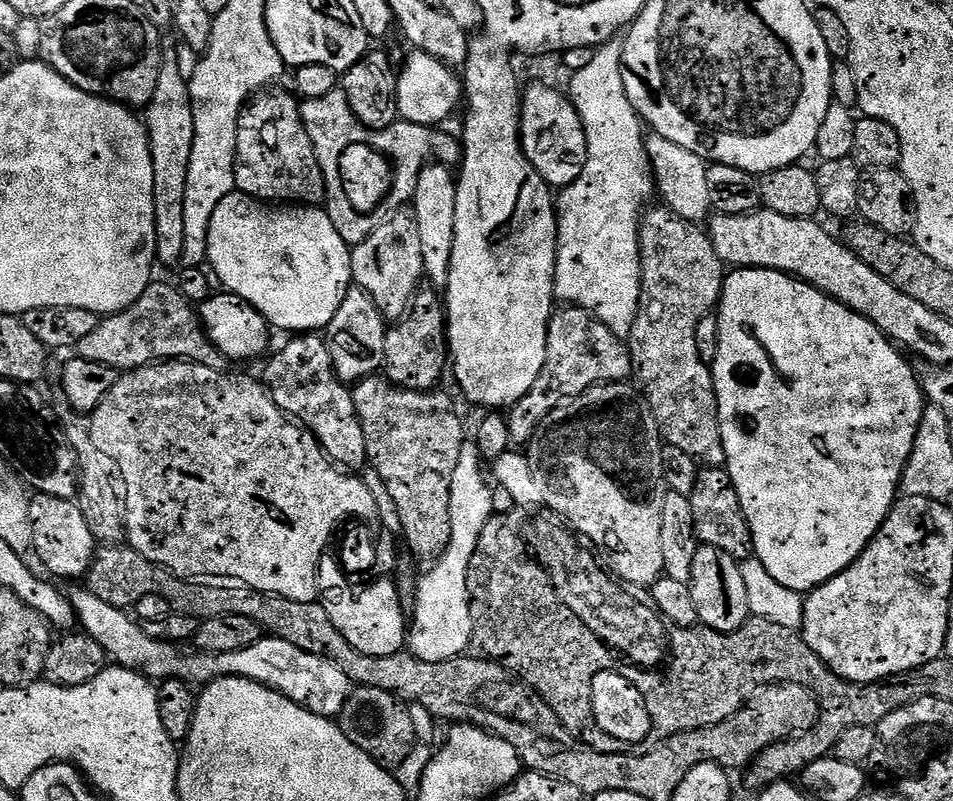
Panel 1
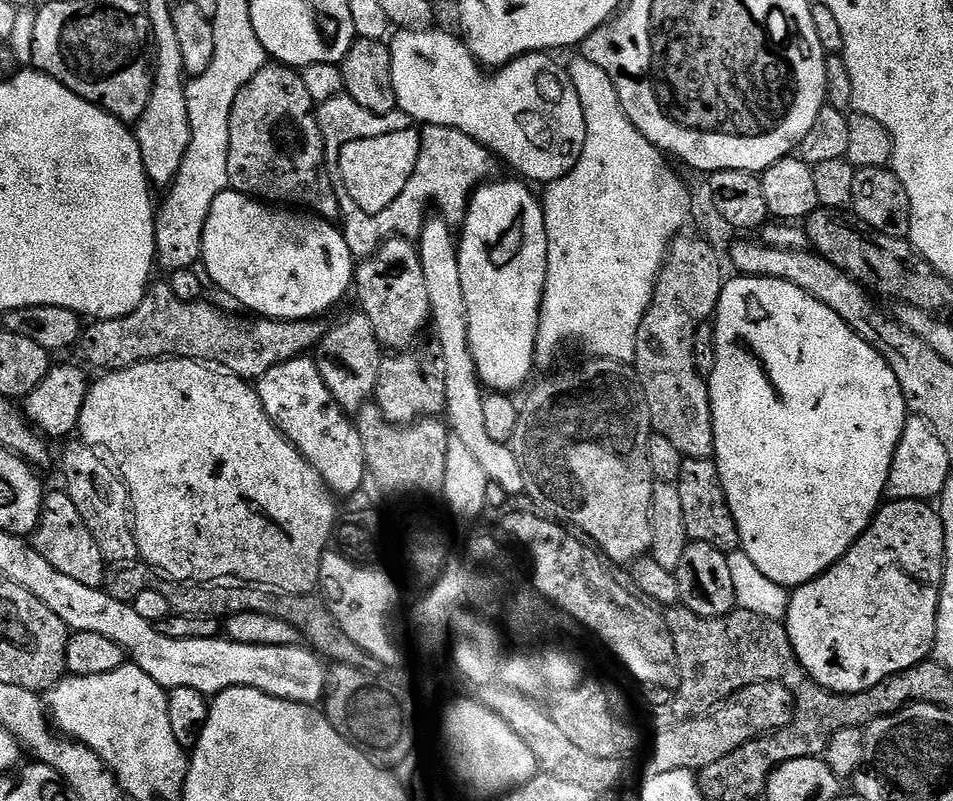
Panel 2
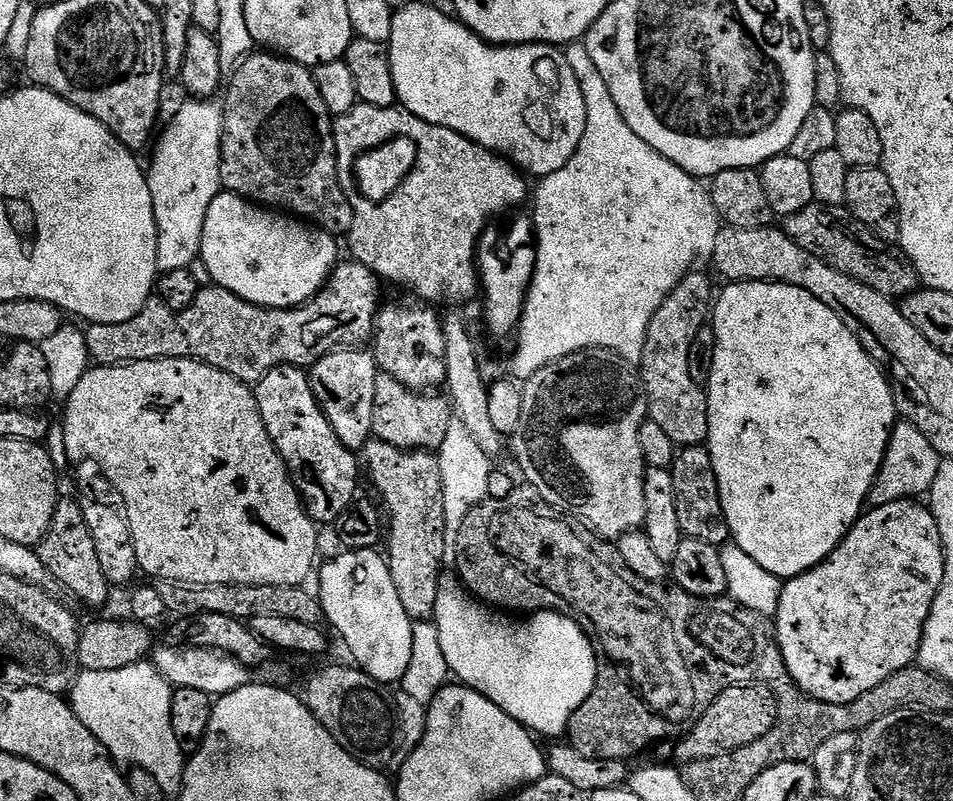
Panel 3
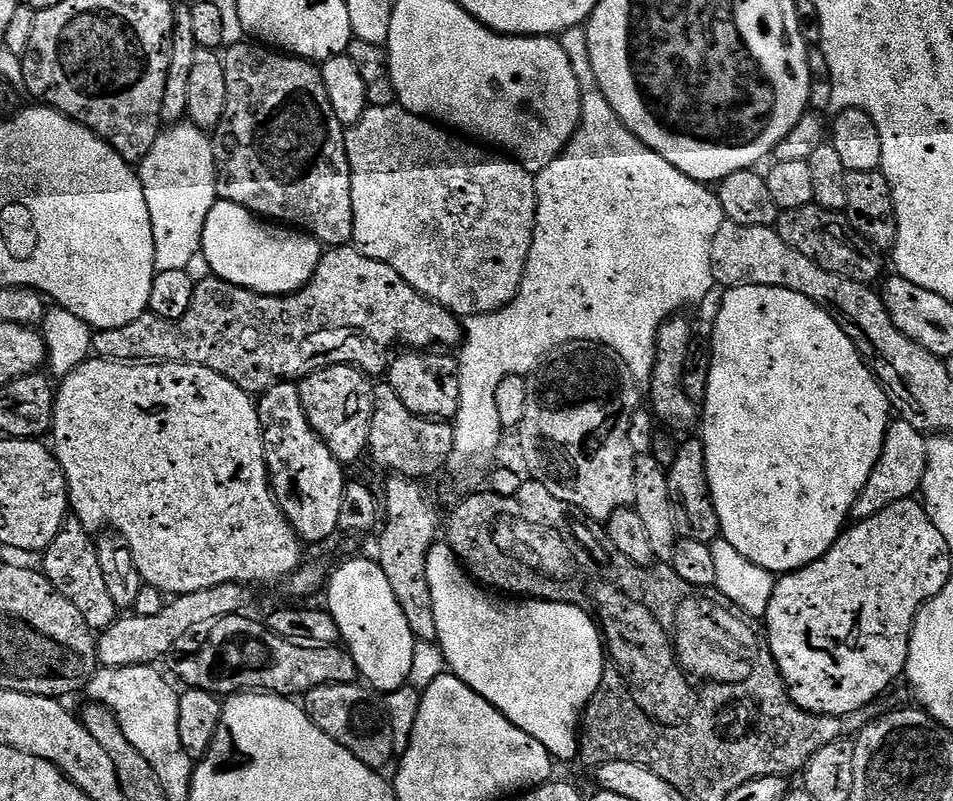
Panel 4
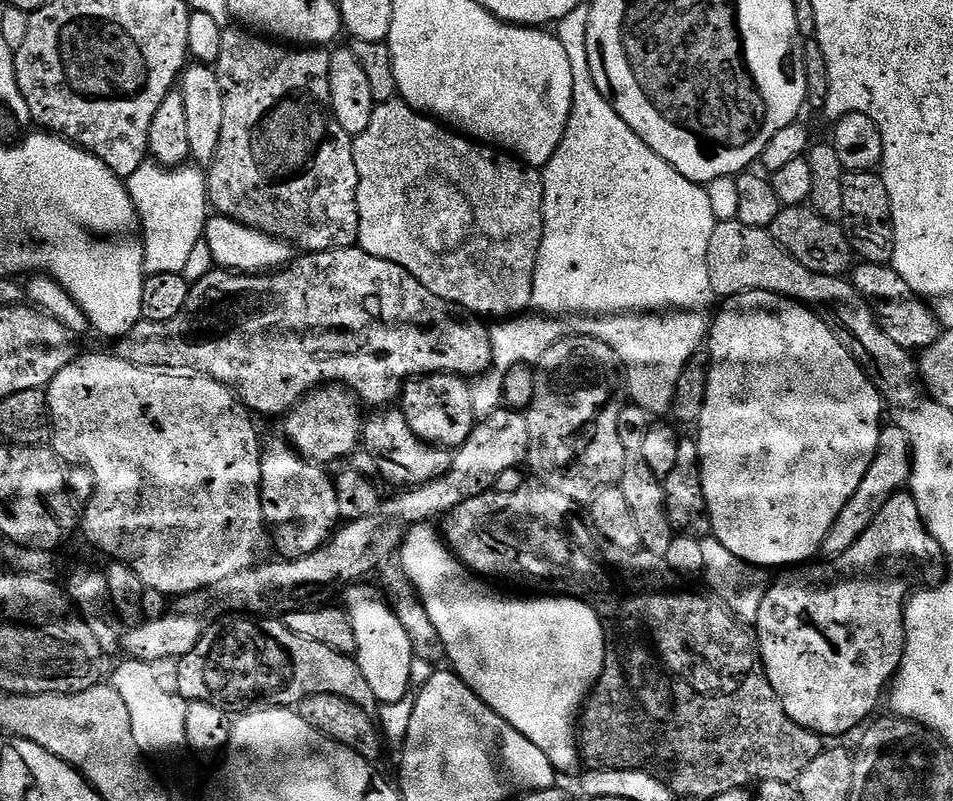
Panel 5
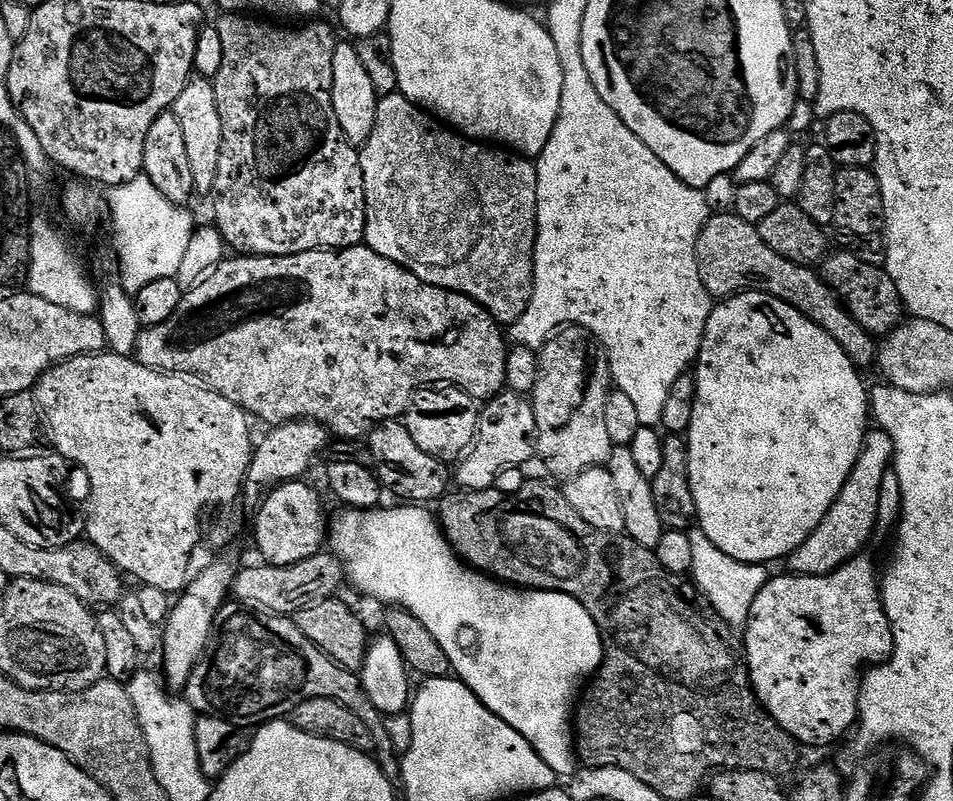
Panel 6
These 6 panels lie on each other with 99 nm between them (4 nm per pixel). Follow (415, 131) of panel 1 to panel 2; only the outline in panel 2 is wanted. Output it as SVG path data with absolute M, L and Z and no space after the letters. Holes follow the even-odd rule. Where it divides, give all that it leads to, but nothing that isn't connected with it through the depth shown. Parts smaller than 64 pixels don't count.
M346 94L338 98L330 98L330 102L319 105L315 113L324 139L324 163L332 179L334 190L338 194L342 231L346 238L346 246L350 246L353 257L371 256L385 240L390 240L393 236L419 237L426 213L429 211L427 210L428 203L431 200L440 207L437 208L439 215L443 216L449 224L459 225L468 212L468 201L471 200L473 192L481 184L493 179L492 171L495 170L497 161L488 149L483 148L477 140L458 130L429 124L419 129L420 146L414 153L416 161L410 170L406 186L402 186L402 190L394 193L391 197L393 200L389 204L385 203L380 206L380 214L364 216L348 200L342 174L334 170L334 166L340 164L342 148L346 144L358 142L358 138L367 138L370 134L378 134L378 132L394 134L409 131L414 121L399 110L381 116L370 110L362 110L362 106L358 106L358 102L354 102L354 98Z

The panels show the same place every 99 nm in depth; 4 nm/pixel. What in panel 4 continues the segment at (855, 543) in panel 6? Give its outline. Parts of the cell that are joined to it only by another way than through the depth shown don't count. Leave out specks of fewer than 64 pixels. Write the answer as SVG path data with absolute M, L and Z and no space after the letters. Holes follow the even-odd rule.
M899 418L893 419L884 435L882 454L878 458L870 478L866 478L866 486L862 486L862 490L854 502L851 519L853 521L865 520L873 516L875 512L881 512L887 504L913 499L920 492L920 483L924 481L927 457L928 443L925 433L910 426L910 422Z

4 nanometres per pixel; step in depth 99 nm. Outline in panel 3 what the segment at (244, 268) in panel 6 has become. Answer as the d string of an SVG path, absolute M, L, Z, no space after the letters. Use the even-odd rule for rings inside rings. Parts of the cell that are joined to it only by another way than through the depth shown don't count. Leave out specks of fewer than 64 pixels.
M337 263L317 296L299 308L263 308L235 296L230 290L215 286L201 287L200 293L186 310L172 312L166 302L149 298L144 308L130 322L117 324L88 324L83 329L89 357L97 365L111 366L134 360L201 360L226 374L255 386L271 368L292 364L295 368L311 369L323 356L341 348L364 346L373 339L376 314L382 307L380 300L381 277L364 264Z

